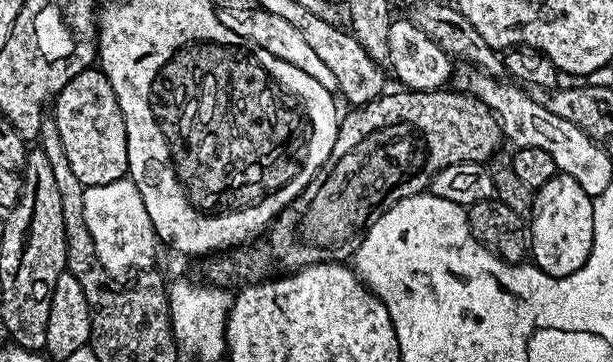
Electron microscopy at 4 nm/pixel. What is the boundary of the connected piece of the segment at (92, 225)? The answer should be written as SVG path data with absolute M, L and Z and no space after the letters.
M122 179L115 183L86 185L83 219L95 243L95 255L106 274L132 274L134 271L154 268L153 260L159 250L157 233L147 215L147 207L143 207L143 195L139 195L139 187L135 187L133 181Z

